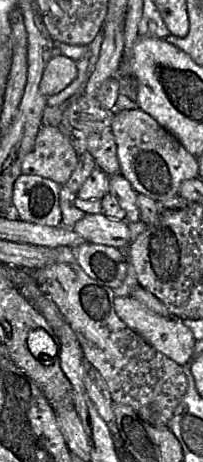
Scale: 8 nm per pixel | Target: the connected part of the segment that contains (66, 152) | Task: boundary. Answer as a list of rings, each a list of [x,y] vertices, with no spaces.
[[[43,124],[32,151],[23,159],[22,174],[38,175],[64,185],[77,166],[78,153],[57,126]]]

